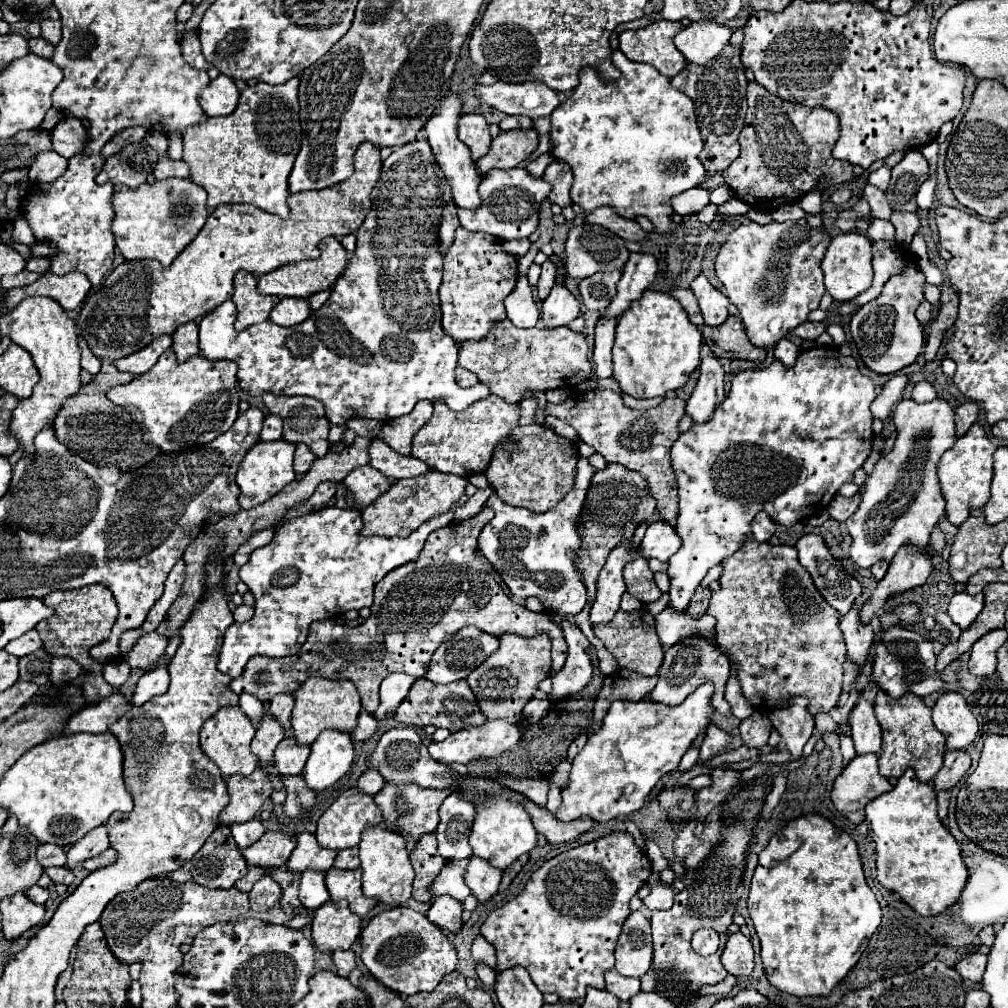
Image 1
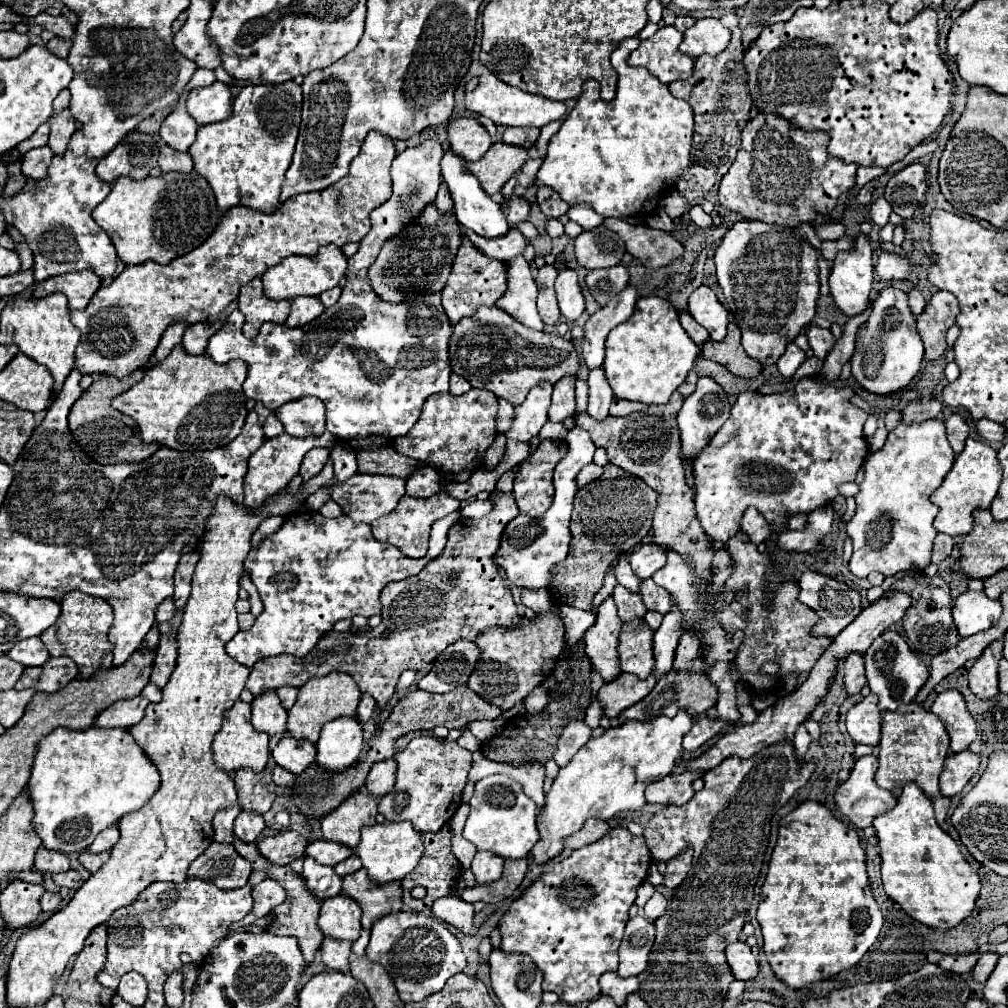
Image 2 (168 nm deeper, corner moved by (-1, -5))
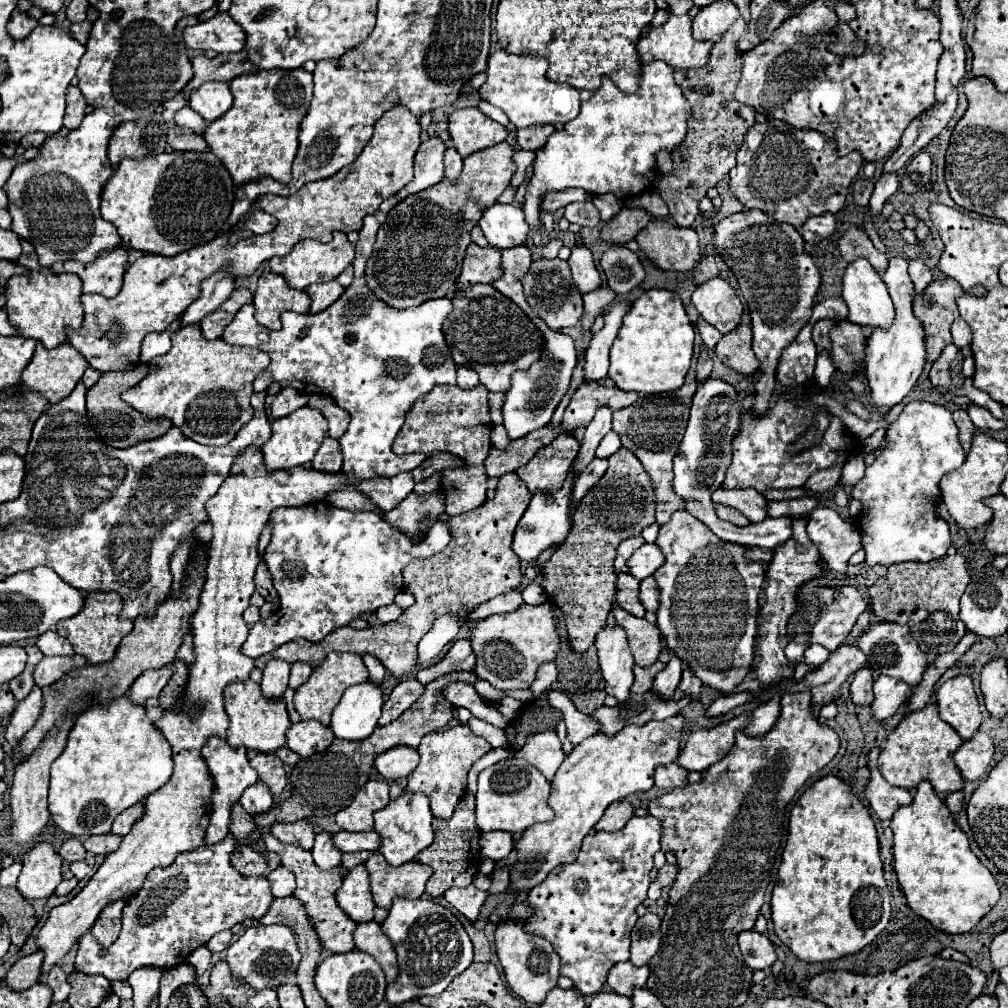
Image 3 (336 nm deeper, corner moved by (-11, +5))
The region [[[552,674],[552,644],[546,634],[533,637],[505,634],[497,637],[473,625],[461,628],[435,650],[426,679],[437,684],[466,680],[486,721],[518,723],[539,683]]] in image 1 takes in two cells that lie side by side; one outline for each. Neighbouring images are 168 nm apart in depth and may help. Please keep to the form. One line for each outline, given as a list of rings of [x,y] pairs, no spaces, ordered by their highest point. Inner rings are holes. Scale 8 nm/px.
[[[473,625],[465,626],[435,650],[425,678],[437,684],[448,684],[452,683],[452,681],[466,680],[469,673],[472,673],[476,667],[483,664],[490,655],[497,651],[498,647],[499,637],[496,635],[486,633]]]
[[[505,634],[499,637],[497,651],[469,673],[466,681],[486,721],[503,720],[515,724],[520,722],[527,702],[537,693],[539,683],[550,674],[552,674],[552,644],[549,636],[541,634],[527,638]]]

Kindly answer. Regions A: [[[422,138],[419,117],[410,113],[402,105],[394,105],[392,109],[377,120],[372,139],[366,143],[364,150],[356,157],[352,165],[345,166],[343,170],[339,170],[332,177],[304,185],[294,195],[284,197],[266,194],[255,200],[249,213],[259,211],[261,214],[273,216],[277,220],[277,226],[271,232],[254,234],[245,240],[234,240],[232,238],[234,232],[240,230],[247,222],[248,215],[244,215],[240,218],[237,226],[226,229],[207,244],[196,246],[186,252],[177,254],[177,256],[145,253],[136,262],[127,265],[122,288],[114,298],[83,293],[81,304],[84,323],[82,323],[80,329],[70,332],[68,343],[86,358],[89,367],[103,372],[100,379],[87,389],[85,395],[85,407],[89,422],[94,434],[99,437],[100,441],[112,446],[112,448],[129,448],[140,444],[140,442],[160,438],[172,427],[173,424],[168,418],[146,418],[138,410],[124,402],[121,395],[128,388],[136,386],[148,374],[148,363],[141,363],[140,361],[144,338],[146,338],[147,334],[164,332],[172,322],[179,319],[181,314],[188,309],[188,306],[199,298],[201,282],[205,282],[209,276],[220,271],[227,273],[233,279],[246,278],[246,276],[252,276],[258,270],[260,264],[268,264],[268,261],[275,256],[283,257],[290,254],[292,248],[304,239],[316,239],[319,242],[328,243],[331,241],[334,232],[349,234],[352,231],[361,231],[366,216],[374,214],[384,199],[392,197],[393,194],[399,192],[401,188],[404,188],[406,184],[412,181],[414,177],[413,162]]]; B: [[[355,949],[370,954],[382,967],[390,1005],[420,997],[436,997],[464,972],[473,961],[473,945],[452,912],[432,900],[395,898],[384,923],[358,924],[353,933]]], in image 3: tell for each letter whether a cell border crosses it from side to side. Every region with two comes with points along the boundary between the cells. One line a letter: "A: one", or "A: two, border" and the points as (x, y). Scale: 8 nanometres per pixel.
A: two, border (141, 363), (127, 369), (109, 370), (103, 373)
B: two, border (381, 925), (382, 932), (394, 948), (398, 965), (397, 978), (392, 983), (387, 984)

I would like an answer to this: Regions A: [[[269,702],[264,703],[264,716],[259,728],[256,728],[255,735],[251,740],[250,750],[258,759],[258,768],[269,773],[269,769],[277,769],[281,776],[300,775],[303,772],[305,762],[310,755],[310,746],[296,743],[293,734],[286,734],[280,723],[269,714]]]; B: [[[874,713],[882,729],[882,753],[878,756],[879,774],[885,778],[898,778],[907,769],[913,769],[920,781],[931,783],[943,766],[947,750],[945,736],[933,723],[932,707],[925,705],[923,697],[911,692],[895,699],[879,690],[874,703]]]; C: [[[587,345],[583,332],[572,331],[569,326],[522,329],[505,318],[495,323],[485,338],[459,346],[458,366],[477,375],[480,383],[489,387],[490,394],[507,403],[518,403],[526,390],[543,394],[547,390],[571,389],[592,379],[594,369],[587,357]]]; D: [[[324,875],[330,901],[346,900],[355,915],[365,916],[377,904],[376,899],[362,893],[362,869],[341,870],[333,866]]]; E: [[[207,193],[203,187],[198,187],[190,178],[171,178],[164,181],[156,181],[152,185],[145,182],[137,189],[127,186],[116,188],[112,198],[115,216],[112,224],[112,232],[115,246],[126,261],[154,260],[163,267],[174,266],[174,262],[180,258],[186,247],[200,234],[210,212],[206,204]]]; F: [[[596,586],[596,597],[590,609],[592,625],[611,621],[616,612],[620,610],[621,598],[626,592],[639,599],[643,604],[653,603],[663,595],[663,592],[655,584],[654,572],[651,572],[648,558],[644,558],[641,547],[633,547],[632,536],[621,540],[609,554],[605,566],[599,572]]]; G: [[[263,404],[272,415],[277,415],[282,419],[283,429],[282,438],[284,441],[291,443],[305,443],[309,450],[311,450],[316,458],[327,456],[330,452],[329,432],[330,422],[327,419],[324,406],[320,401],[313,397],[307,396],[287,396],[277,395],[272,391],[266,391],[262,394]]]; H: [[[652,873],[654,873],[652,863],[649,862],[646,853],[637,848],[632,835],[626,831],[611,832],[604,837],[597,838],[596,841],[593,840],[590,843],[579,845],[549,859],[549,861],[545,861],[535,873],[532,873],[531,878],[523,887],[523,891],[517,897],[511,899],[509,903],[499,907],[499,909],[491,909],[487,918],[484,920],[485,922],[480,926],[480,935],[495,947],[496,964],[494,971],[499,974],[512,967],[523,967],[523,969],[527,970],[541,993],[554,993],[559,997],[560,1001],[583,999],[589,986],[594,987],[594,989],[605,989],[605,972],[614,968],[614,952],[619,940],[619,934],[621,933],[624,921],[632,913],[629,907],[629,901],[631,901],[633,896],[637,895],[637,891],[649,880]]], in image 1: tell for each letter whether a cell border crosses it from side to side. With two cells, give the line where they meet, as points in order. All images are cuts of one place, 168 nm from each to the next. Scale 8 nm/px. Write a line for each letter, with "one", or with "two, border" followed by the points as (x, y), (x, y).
A: two, border (287, 735), (275, 747), (275, 766)
B: one
C: one
D: one
E: one
F: two, border (643, 558), (634, 558), (623, 569), (626, 591)
G: one
H: one

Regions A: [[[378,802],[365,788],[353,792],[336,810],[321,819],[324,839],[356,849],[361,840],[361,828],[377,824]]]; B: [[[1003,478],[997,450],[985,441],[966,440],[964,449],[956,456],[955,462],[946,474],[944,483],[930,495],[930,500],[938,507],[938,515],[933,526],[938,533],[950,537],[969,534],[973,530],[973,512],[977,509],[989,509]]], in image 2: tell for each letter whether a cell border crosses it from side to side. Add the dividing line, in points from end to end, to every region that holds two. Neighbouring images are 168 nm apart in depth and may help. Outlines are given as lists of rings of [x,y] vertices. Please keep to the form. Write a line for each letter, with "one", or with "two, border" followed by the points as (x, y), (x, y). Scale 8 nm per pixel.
A: one
B: one

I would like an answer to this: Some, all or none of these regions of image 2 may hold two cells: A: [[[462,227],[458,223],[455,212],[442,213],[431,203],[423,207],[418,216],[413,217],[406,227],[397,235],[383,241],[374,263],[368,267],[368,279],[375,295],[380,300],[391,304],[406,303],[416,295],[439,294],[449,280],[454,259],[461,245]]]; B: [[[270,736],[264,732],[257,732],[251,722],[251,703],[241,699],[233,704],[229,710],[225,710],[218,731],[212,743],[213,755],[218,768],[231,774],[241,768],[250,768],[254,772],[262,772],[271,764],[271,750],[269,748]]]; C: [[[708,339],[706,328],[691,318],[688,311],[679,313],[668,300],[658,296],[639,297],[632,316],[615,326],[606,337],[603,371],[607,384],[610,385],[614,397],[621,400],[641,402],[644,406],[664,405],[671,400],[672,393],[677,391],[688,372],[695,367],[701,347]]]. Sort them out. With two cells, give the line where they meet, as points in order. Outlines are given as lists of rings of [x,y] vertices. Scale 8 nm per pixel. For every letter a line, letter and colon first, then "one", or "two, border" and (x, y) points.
A: one
B: one
C: two, border (679, 313), (678, 319), (681, 327), (700, 347)

